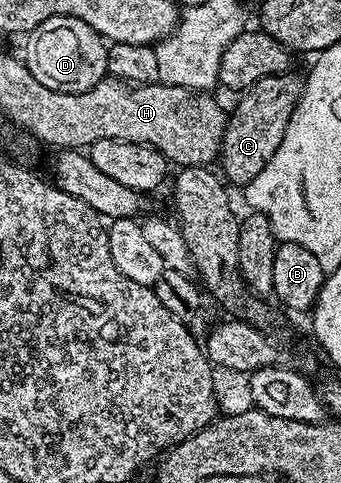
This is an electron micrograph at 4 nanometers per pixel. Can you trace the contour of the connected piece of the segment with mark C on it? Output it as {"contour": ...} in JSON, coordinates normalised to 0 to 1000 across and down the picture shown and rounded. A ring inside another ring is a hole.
{"contour":[[[842,147],[827,153],[798,153],[751,168],[695,203],[701,205],[692,230],[677,232],[660,257],[654,298],[645,304],[639,342],[654,369],[718,387],[774,346],[792,327],[815,313],[815,302],[836,284],[839,263],[850,255],[862,226],[891,190],[894,161]]]}

